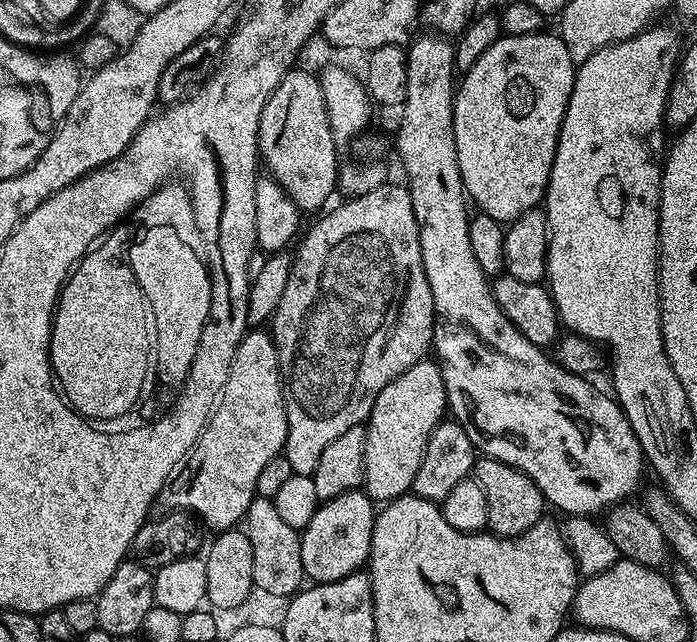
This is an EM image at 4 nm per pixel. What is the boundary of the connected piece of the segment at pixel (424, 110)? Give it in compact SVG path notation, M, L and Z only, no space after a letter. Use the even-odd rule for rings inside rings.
M420 34L407 45L406 51L408 53L408 65L406 66L408 89L402 111L399 113L401 116L400 129L396 132L396 152L400 155L401 162L404 163L404 172L408 175L406 187L414 202L414 214L420 221L422 266L426 270L426 282L430 282L430 294L434 298L434 310L436 311L436 327L432 329L434 359L442 370L442 382L446 386L446 394L448 395L448 408L456 423L462 426L462 430L466 430L472 447L476 449L477 453L483 454L490 460L506 462L517 468L519 472L525 472L536 483L538 490L551 507L553 504L558 511L564 512L563 514L568 516L599 517L605 510L627 501L628 495L639 486L640 479L643 478L644 472L646 473L646 461L640 439L634 434L626 414L611 395L603 396L602 393L595 392L592 389L591 383L593 381L591 379L576 376L573 372L568 372L560 364L557 364L545 349L539 348L537 344L527 340L516 329L514 322L510 322L510 318L506 318L506 314L502 314L502 310L492 293L490 278L482 270L482 266L478 266L478 258L474 258L474 250L470 247L470 230L468 229L470 211L468 212L469 205L466 203L464 183L458 166L458 150L454 142L454 122L452 121L454 103L454 80L452 84L452 76L454 77L456 66L456 50L453 41L443 34Z

